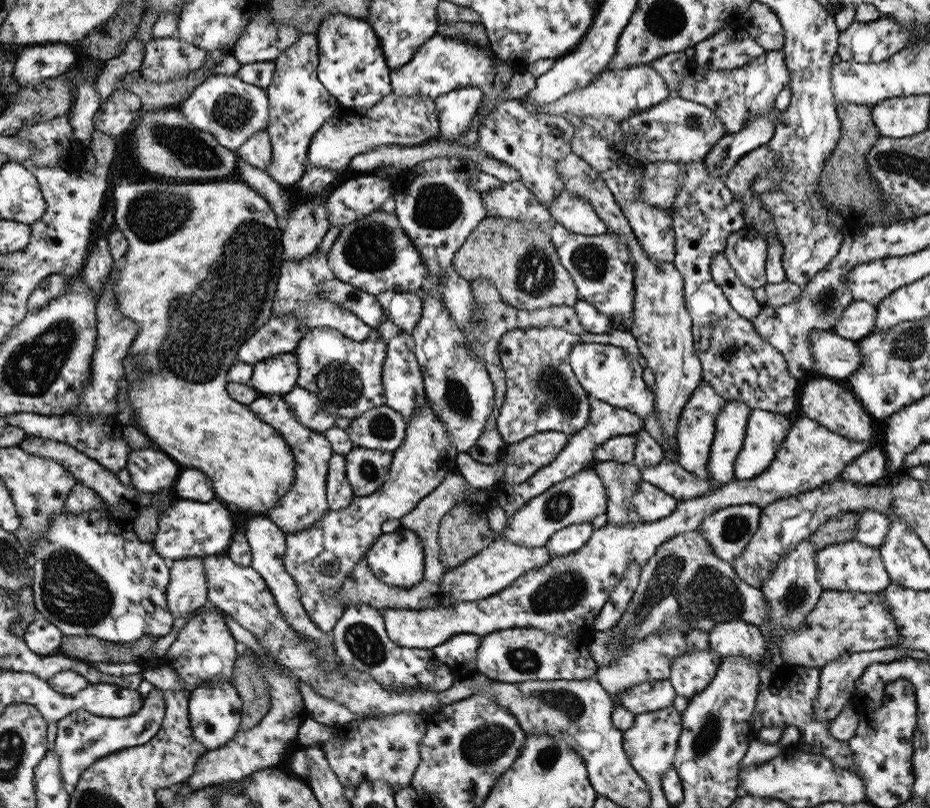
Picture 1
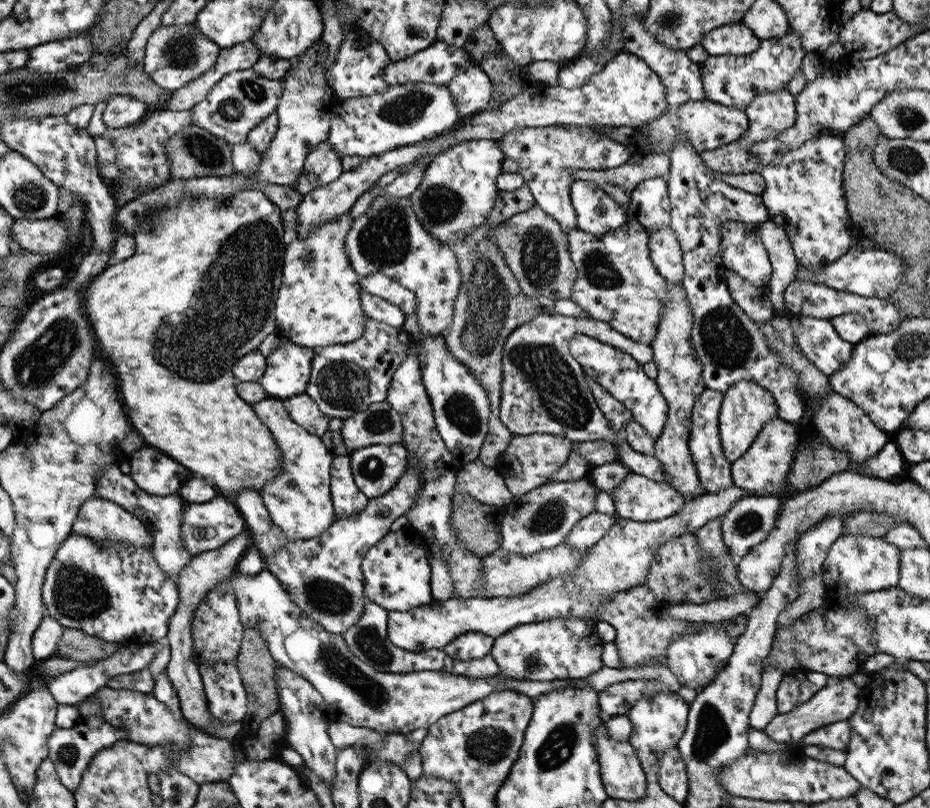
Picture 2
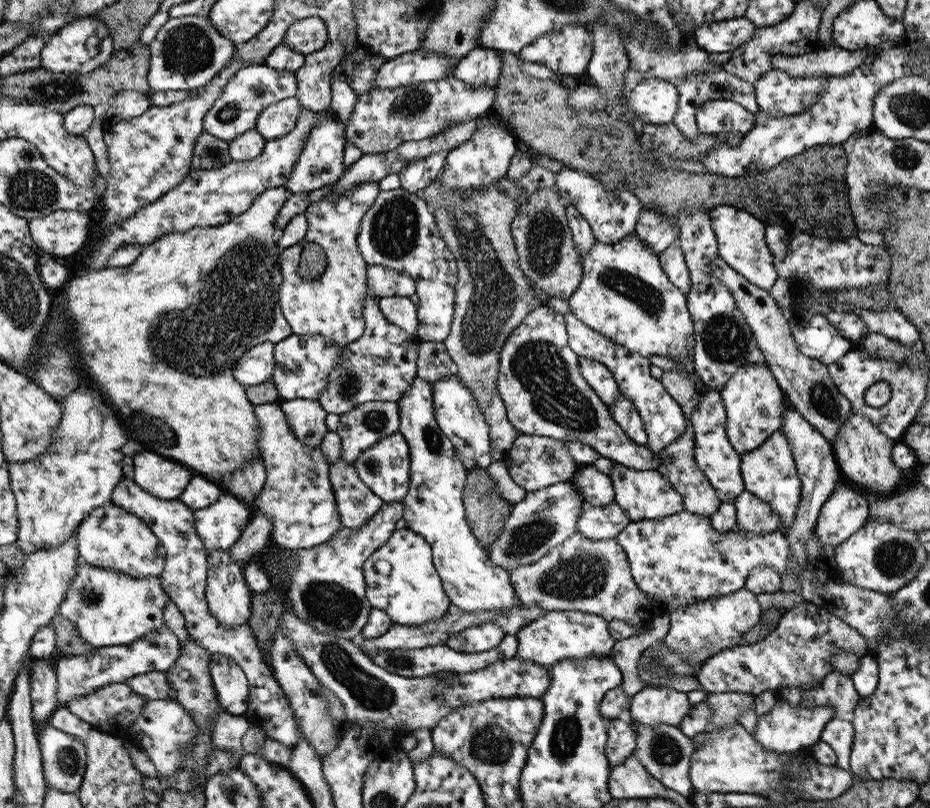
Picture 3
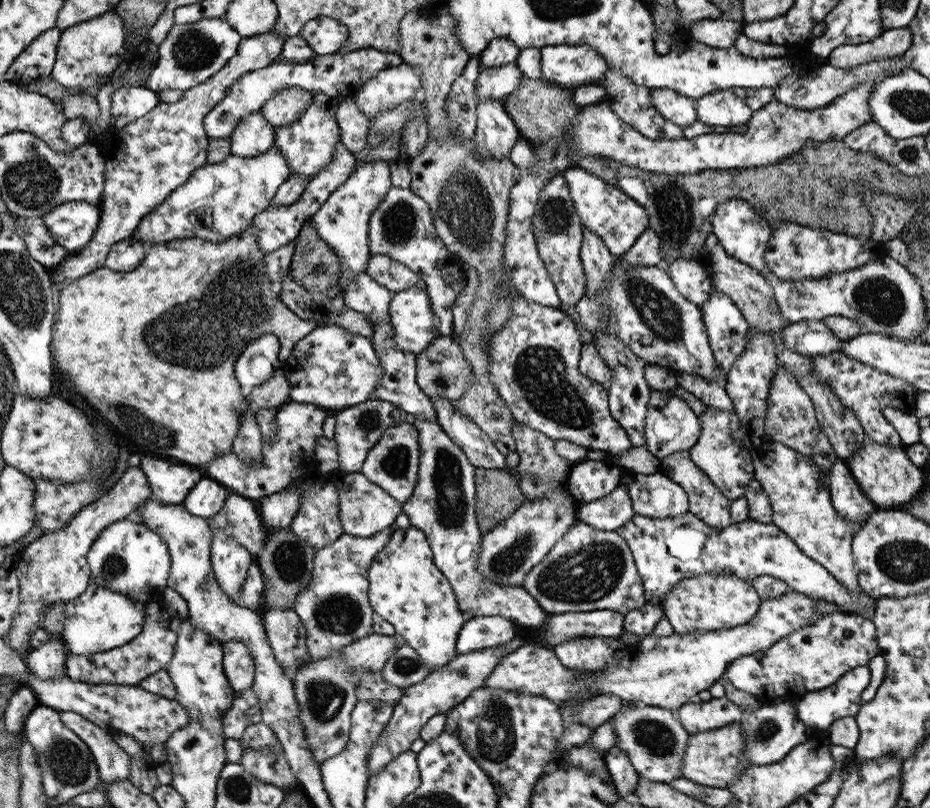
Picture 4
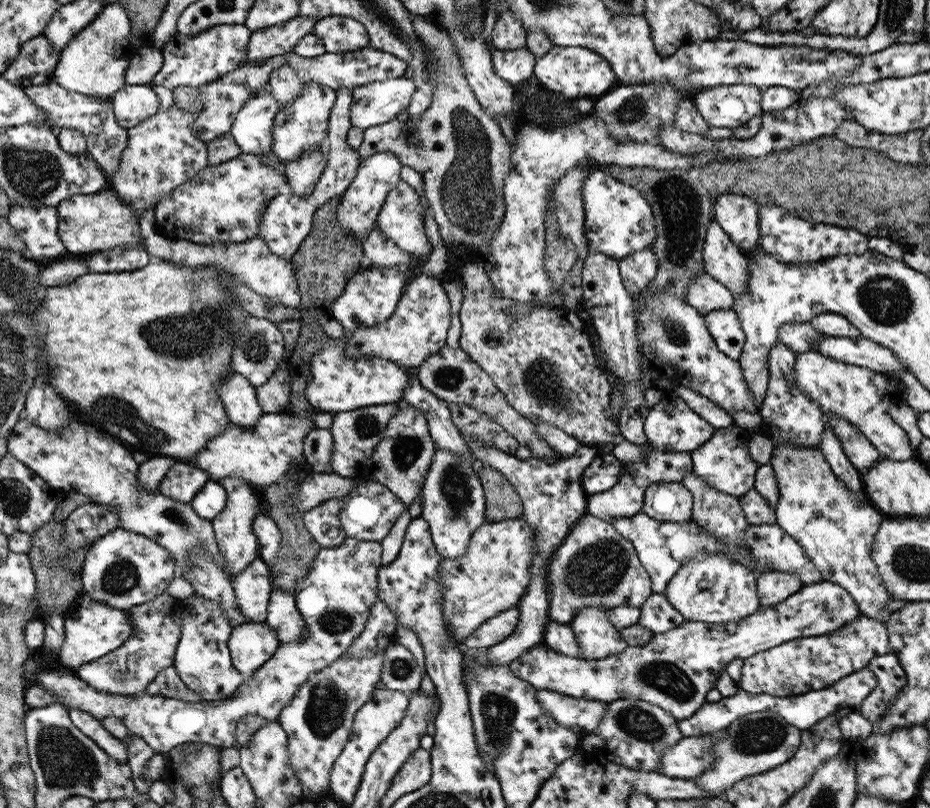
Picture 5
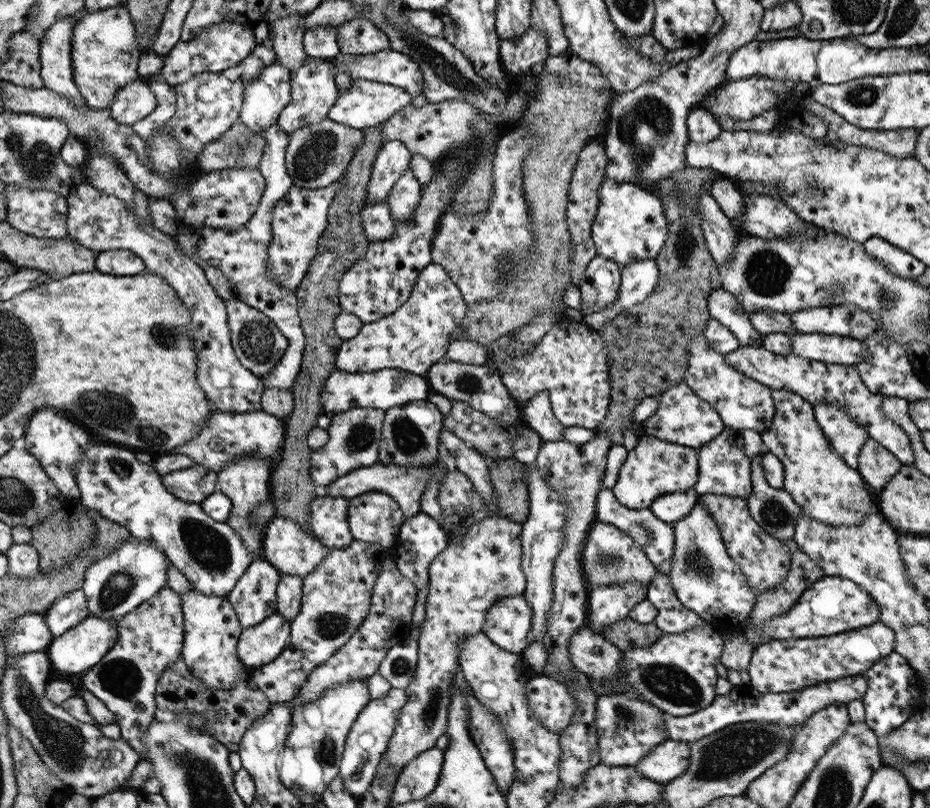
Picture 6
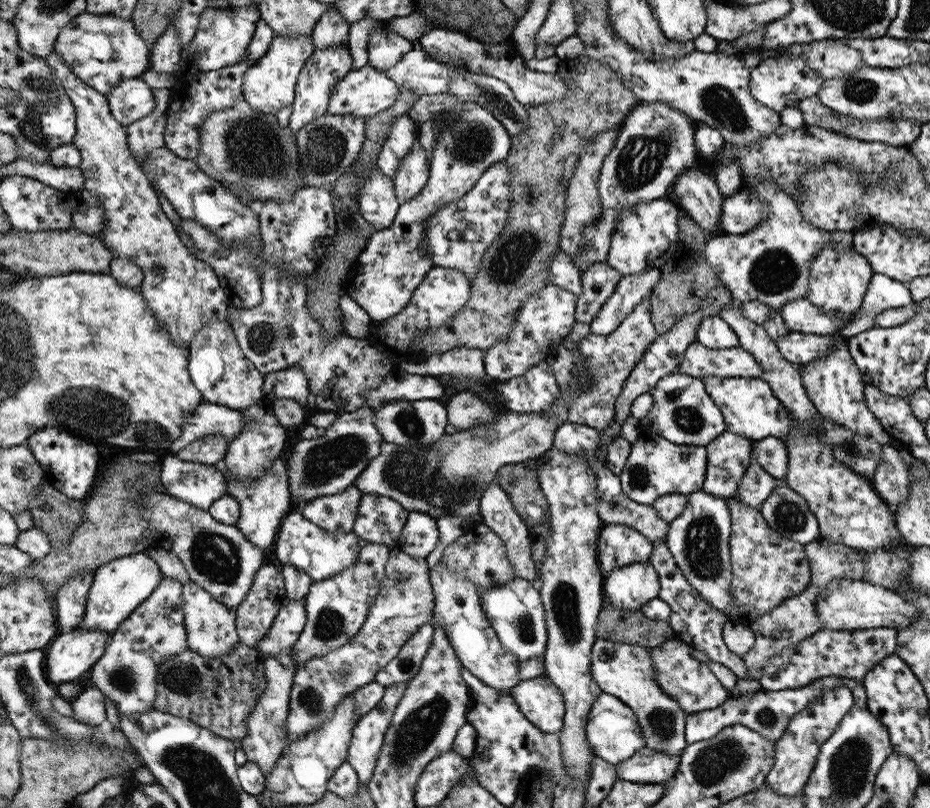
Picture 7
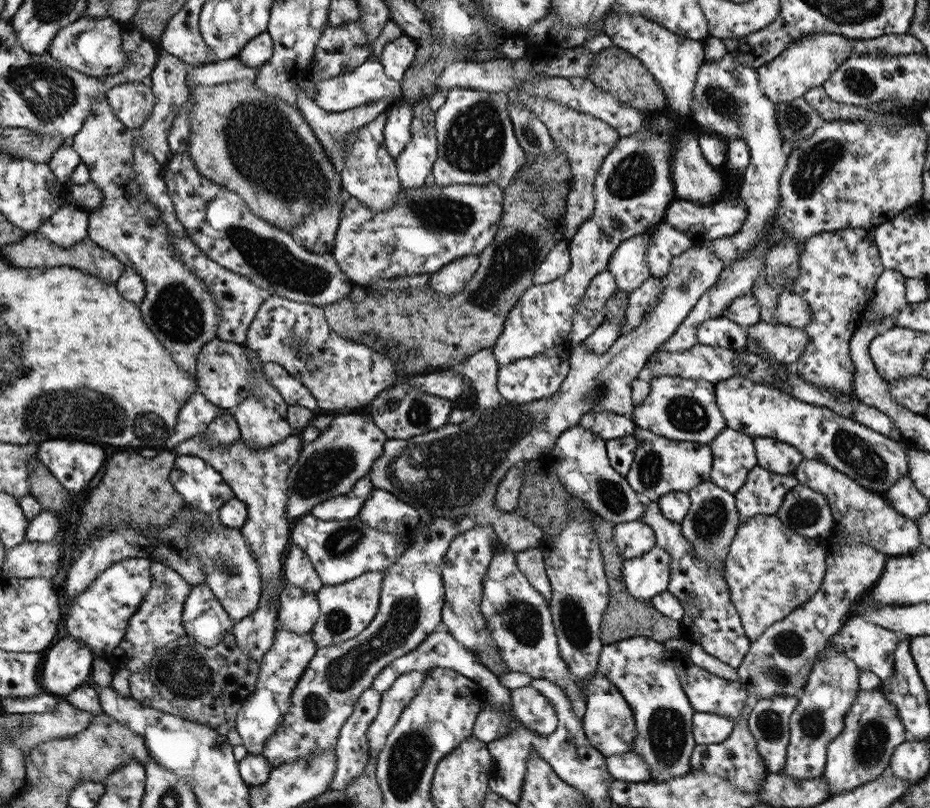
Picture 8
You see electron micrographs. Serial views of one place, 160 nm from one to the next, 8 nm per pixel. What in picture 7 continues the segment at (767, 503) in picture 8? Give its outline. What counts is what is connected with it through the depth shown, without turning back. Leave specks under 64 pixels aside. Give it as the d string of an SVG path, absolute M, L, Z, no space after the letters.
M752 444L752 458L750 461L750 466L748 466L748 470L746 470L746 473L744 474L744 479L742 479L742 483L740 484L738 492L735 494L733 498L741 500L742 502L745 502L746 504L749 504L750 506L753 506L754 508L760 510L762 502L768 500L770 494L772 494L772 492L776 490L778 485L783 485L783 484L784 482L776 481L774 477L770 477L770 475L768 475L768 472L765 472L762 469L762 466L758 464L758 461L753 457L753 444Z

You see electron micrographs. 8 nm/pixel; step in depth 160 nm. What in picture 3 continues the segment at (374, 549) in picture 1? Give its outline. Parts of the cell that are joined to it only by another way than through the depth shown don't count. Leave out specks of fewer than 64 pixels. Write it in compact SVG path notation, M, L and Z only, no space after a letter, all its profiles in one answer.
M408 528L396 529L393 536L382 545L382 550L365 562L365 581L370 582L370 602L374 602L373 608L386 612L389 623L401 625L423 625L428 621L442 620L448 614L451 605L449 595L445 593L444 583L440 572L433 565L433 547L417 531Z

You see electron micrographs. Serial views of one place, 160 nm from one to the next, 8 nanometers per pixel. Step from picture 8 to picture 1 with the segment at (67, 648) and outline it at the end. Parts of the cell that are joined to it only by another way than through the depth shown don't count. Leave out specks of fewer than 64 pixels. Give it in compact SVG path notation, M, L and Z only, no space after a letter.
M104 501L104 504L100 508L90 511L89 513L75 515L69 511L62 511L50 521L49 527L41 534L41 537L37 538L33 546L32 556L33 581L31 585L33 599L39 616L48 621L48 623L57 626L63 635L94 636L100 640L114 643L132 643L146 638L148 634L163 637L172 630L175 619L172 612L169 610L168 598L166 598L165 593L166 590L168 590L168 584L172 576L172 568L169 565L169 561L162 558L161 555L157 553L152 543L142 542L138 536L136 536L133 529L133 521L134 519L130 518L130 516L126 516L118 507L114 505L111 506L110 503Z

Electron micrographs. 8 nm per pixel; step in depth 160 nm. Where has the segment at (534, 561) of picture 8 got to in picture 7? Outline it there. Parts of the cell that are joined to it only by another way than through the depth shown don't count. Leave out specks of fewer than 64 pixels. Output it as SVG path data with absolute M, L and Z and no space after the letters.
M492 482L490 486L483 488L479 502L479 511L483 517L483 522L494 532L497 532L500 538L506 543L510 562L513 564L514 570L516 570L518 576L531 583L539 582L538 570L536 570L531 557L532 545L529 540L529 525L522 520L519 513L513 507L506 491L497 485L496 482Z

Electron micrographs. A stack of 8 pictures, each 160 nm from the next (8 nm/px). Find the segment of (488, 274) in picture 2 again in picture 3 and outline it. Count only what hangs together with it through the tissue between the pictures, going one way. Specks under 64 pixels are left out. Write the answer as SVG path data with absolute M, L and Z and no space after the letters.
M532 165L521 179L510 181L505 175L487 188L473 190L470 193L443 188L439 178L433 180L430 186L417 192L421 198L425 199L429 205L429 210L436 216L438 230L457 262L458 282L455 286L455 309L450 335L445 339L444 345L450 354L450 359L457 366L458 382L462 382L470 389L480 412L484 414L484 419L488 423L491 453L494 461L502 461L506 458L507 452L512 448L513 442L520 434L519 430L510 424L505 405L500 399L497 389L500 352L502 352L511 332L525 320L525 316L528 316L531 310L540 305L540 300L536 299L536 292L531 289L519 267L519 256L511 235L511 222L518 215L519 206L522 206L518 200L523 192L529 198L537 190L548 188L553 184L554 174L552 172L541 166Z

